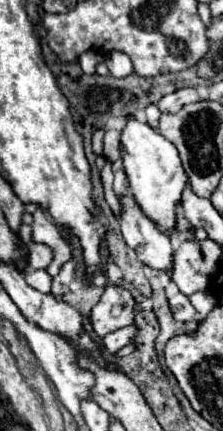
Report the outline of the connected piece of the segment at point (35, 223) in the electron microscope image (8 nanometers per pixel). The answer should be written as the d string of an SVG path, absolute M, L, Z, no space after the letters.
M34 212L32 214L34 220L32 220L32 242L42 242L42 244L48 244L52 250L54 250L54 260L52 264L48 266L48 274L50 276L56 276L62 264L68 262L72 258L70 254L70 246L68 242L64 240L62 232L58 230L58 226L44 216L44 212Z

